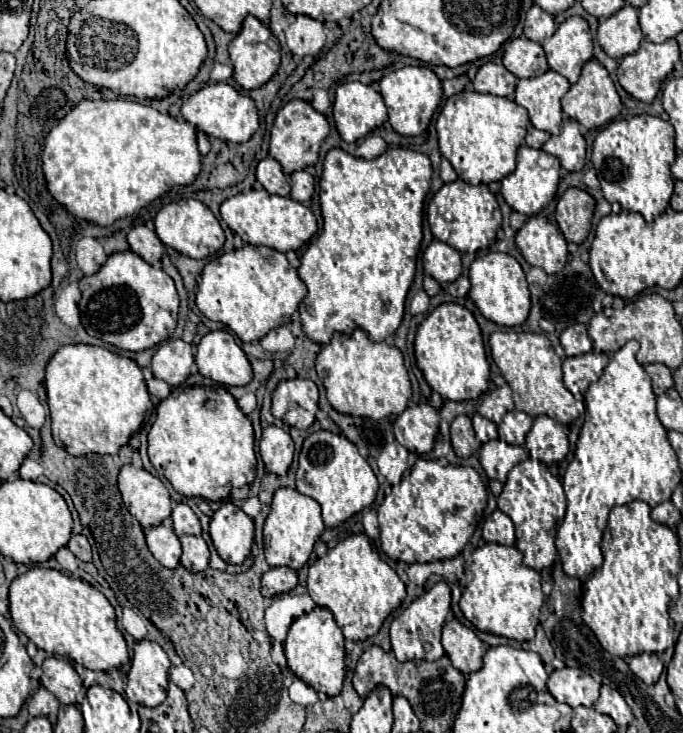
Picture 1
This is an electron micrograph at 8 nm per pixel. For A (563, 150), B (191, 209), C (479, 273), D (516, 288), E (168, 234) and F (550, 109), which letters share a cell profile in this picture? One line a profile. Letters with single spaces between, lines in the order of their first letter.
A
B E
C D
F

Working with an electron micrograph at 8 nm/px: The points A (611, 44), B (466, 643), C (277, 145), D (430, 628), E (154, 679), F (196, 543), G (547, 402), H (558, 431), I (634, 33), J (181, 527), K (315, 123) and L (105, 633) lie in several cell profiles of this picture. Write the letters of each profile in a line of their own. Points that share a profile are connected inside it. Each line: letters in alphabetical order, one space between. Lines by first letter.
A I
B
C K
D
E
F
G
H
J
L

